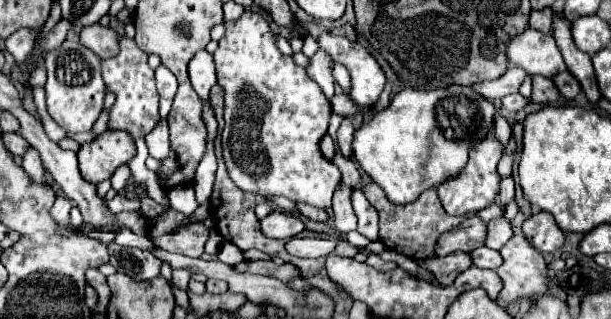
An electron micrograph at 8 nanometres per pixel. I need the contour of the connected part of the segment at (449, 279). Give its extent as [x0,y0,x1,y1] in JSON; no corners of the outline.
[419,252,471,286]

